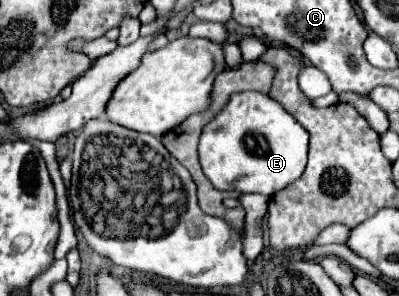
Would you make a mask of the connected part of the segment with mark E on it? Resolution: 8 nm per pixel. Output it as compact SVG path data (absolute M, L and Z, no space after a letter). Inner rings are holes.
M256 91L234 93L224 109L202 129L198 143L198 157L204 175L218 191L236 189L240 193L262 193L272 197L276 191L284 189L292 181L296 181L306 169L306 153L308 153L308 131L270 95Z

